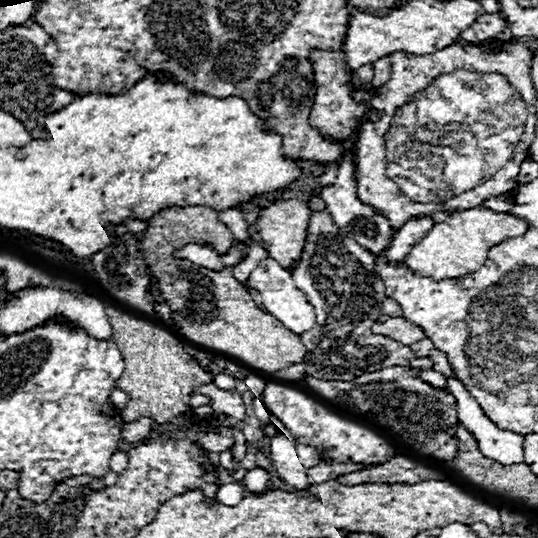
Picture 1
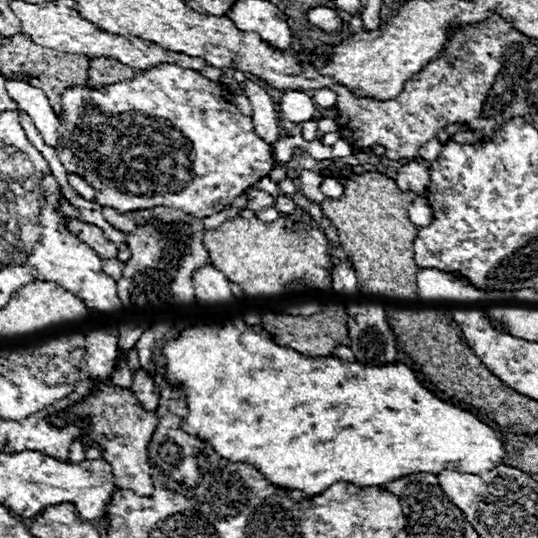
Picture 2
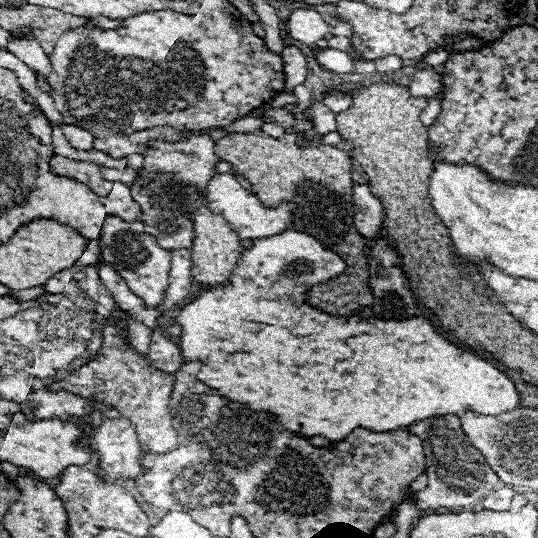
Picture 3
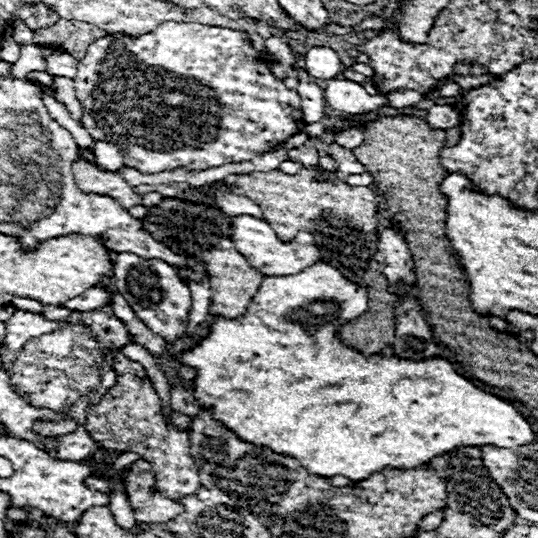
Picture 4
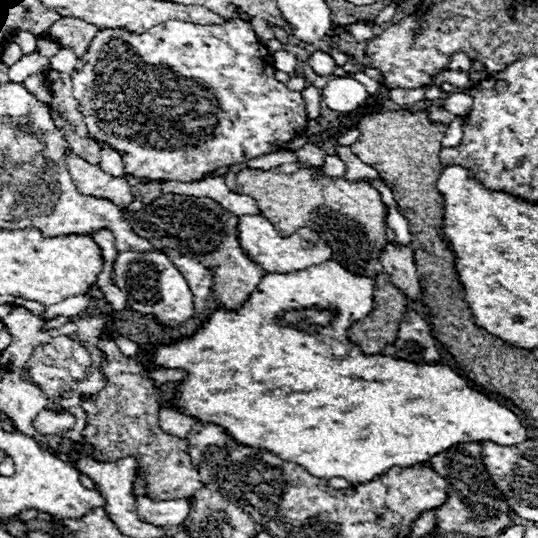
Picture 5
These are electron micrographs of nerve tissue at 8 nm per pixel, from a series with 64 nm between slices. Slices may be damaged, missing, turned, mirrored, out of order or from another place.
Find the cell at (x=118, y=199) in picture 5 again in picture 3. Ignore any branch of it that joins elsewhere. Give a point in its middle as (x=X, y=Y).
(x=86, y=172)

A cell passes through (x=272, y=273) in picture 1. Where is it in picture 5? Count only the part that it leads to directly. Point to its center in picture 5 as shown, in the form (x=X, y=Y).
(x=274, y=254)

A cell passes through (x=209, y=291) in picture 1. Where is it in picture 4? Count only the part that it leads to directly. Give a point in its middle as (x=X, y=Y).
(x=342, y=219)

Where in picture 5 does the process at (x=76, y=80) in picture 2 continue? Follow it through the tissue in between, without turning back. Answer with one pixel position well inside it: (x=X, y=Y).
(x=74, y=34)

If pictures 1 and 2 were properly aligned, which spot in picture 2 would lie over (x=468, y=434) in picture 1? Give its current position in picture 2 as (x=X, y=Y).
(x=55, y=118)

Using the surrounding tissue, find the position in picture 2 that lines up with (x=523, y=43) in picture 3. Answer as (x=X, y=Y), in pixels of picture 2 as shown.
(x=514, y=137)

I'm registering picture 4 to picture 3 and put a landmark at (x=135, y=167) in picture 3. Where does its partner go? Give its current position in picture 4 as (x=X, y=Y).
(x=153, y=207)

